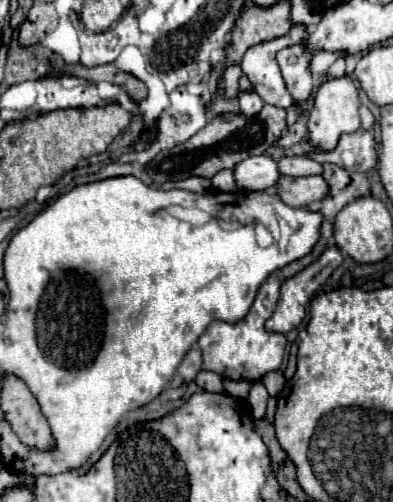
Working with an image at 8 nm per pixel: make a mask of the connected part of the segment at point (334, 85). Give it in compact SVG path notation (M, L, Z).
M338 77L338 79L328 79L320 85L314 97L314 107L308 117L308 143L312 147L318 147L320 151L332 151L338 145L338 139L342 133L354 133L360 129L360 115L358 115L360 99L358 99L358 89L350 77Z

